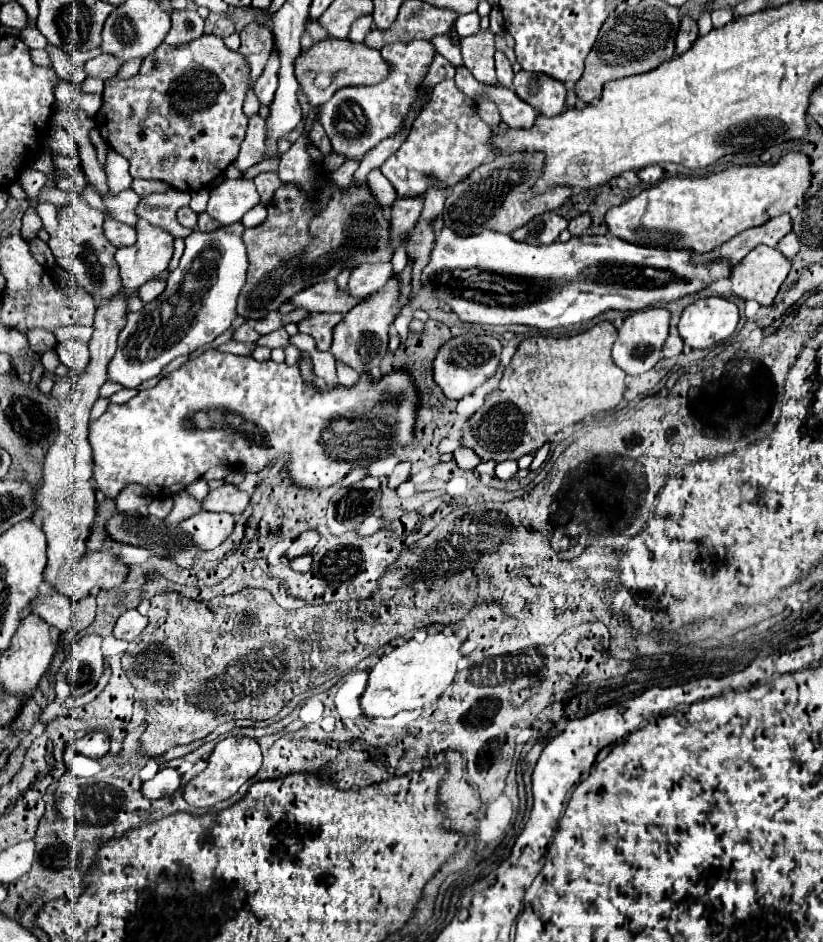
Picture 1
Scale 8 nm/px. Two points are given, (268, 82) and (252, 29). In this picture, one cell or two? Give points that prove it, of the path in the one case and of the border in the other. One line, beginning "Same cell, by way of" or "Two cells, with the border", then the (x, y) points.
Two cells, with the border (253, 84), (256, 83), (256, 80), (258, 80), (258, 78), (262, 75), (262, 72), (266, 67), (268, 58), (272, 53), (273, 43), (275, 43)

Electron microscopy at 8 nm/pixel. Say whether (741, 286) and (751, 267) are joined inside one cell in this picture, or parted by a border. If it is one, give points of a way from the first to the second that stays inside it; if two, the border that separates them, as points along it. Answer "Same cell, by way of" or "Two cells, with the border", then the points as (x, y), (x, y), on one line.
Same cell, by way of (746, 276)

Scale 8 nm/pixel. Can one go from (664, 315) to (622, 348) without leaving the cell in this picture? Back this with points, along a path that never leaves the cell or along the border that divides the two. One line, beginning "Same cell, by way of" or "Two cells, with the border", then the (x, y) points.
Same cell, by way of (630, 340)

